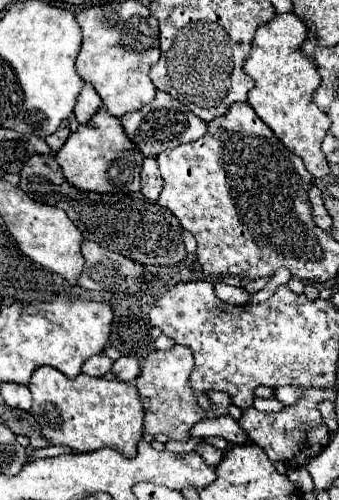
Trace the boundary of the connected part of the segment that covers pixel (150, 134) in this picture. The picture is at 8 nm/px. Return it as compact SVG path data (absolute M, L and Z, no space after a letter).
M158 91L154 101L146 103L142 109L126 113L122 117L122 125L126 129L126 135L134 141L134 145L142 151L144 157L156 157L158 153L174 145L196 141L206 133L206 123L200 117L196 117L184 103L180 103L178 99L164 91Z

